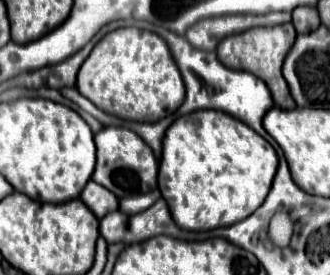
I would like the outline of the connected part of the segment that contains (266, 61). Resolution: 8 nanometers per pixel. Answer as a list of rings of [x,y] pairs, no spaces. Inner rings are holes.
[[[291,23],[285,25],[275,25],[275,27],[255,27],[255,29],[247,29],[239,35],[229,35],[225,37],[219,47],[217,47],[217,57],[221,59],[221,63],[225,63],[225,67],[235,69],[235,71],[249,71],[253,75],[257,75],[259,79],[265,79],[265,85],[269,87],[273,101],[277,107],[281,109],[295,109],[295,101],[289,93],[289,85],[281,75],[281,65],[283,59],[287,57],[289,49],[295,43],[295,29]]]

